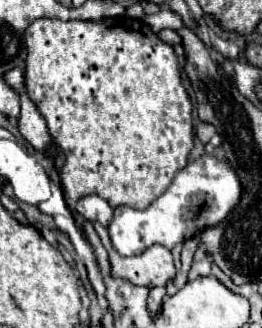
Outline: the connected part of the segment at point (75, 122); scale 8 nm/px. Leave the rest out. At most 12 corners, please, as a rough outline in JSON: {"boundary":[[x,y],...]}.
{"boundary":[[137,18],[35,20],[27,92],[75,204],[147,208],[191,100]]}

